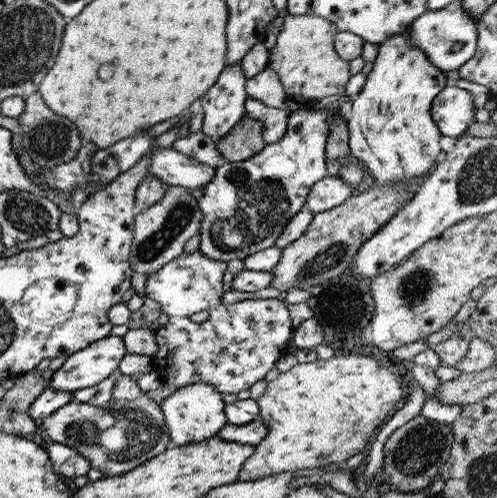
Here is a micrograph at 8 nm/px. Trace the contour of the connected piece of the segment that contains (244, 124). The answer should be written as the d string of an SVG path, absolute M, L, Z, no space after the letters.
M252 118L243 119L230 135L217 140L218 151L229 162L242 162L258 155L265 148L263 123Z

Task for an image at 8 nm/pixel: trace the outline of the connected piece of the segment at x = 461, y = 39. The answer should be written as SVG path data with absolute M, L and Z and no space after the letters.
M464 7L457 10L433 10L421 14L408 25L405 30L408 33L408 41L416 47L422 47L428 55L428 59L442 71L456 70L474 56L478 42L479 20L470 17L470 13Z

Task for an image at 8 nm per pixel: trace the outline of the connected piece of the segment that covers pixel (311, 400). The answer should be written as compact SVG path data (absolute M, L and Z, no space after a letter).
M342 355L326 360L318 358L314 362L298 363L277 378L268 382L265 392L256 403L259 405L259 418L268 425L268 436L256 444L256 452L244 462L238 472L238 480L253 481L278 473L319 468L329 464L342 464L350 456L366 453L369 444L386 424L390 410L396 410L402 400L406 380L384 367L378 359L361 355Z

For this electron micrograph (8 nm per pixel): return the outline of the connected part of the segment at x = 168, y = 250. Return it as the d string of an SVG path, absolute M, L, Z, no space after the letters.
M169 186L165 196L157 204L135 214L129 259L135 272L147 276L157 272L164 264L183 254L186 242L195 234L199 234L203 214L191 191L182 186Z

